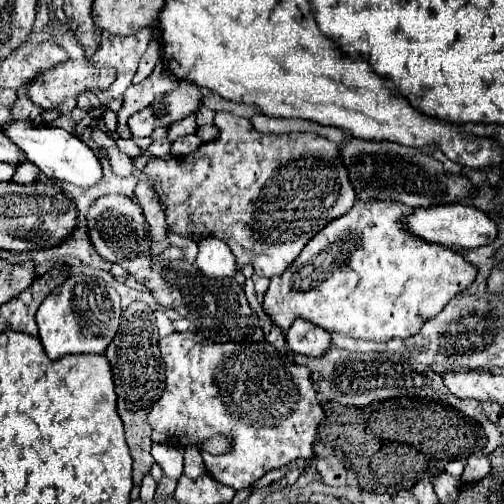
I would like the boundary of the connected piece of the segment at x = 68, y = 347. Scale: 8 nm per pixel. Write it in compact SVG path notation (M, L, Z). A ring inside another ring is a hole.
M74 275L42 301L36 323L40 341L50 359L68 353L104 353L120 325L120 297L108 283L94 275Z

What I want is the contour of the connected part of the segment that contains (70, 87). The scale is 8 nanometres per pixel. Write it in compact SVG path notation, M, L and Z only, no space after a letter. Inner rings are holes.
M78 57L78 59L68 59L52 69L48 69L46 73L38 75L32 85L28 87L28 93L30 93L30 99L40 105L42 109L54 109L58 111L60 115L68 115L74 107L76 107L76 97L86 93L86 91L92 91L94 89L108 89L116 79L116 71L114 69L106 69L106 67L94 67L92 61L88 61L86 57Z

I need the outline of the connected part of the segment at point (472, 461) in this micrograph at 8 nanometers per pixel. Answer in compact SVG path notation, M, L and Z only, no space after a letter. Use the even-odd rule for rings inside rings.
M470 455L468 457L468 463L464 467L464 473L462 473L462 481L464 483L474 483L474 481L480 481L484 479L488 473L490 473L491 465L488 461L488 457L478 457L478 455Z

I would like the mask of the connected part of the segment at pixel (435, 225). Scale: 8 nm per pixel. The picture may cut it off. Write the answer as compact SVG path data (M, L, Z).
M464 203L416 209L410 217L404 217L402 223L408 231L422 237L424 241L438 243L438 245L444 245L444 247L460 247L460 249L466 249L466 251L488 245L498 235L496 223L484 211L480 211L478 207L472 207L472 205L464 205Z

